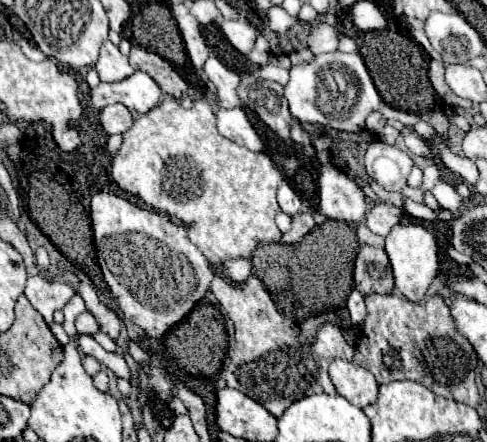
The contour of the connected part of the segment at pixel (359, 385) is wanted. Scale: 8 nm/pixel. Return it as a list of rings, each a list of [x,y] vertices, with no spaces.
[[[335,358],[329,366],[329,376],[337,392],[351,404],[359,408],[375,404],[379,396],[379,384],[367,368],[355,366],[353,362],[347,362],[343,358]]]

